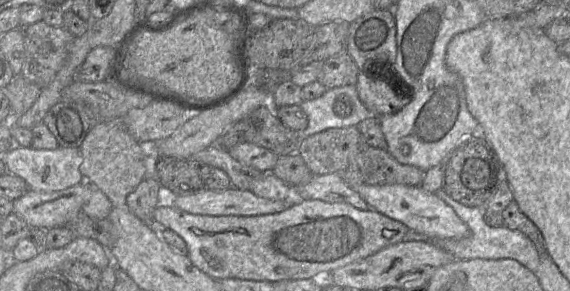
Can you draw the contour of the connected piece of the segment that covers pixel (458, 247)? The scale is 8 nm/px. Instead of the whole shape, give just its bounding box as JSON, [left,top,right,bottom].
[430,188,539,275]

